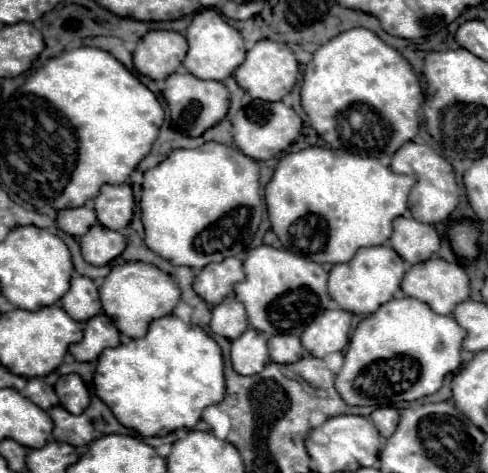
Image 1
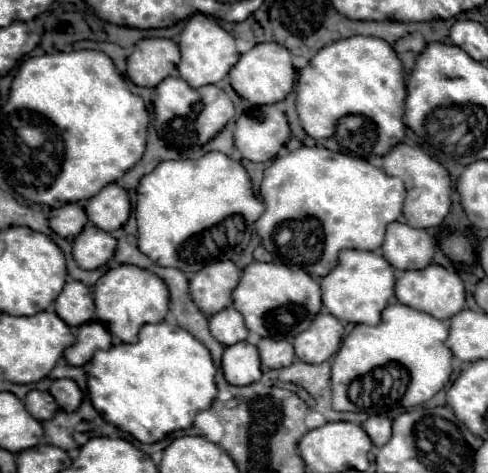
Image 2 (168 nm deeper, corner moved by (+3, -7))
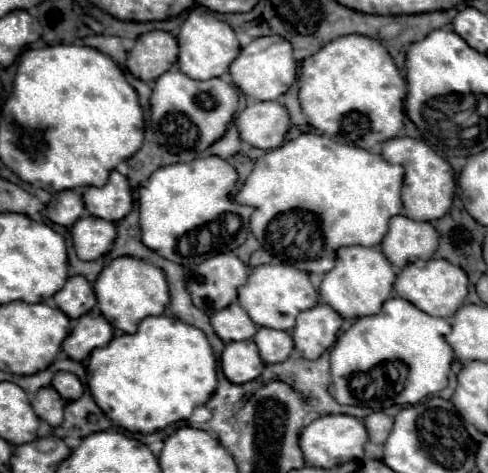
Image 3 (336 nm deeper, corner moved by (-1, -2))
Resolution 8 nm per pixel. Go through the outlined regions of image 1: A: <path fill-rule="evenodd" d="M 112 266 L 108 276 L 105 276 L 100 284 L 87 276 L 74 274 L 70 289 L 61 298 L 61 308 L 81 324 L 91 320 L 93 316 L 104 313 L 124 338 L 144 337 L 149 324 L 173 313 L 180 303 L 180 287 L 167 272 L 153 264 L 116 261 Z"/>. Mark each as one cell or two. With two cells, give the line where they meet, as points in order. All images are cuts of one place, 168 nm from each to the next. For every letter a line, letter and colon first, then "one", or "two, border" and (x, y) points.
A: two, border (99, 284), (98, 297), (103, 312)

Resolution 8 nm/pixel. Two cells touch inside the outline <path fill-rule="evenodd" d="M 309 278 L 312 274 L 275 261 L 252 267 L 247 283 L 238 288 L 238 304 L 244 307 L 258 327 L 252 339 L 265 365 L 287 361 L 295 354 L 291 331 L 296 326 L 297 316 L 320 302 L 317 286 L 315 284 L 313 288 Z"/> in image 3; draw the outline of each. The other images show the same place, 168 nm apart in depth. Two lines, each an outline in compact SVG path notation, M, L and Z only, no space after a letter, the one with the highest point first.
M274 263L260 264L252 267L247 283L238 288L238 304L244 307L257 327L283 330L290 333L296 326L298 314L310 310L320 302L320 294L316 284L311 284L312 274L298 270L290 264Z
M258 327L253 336L264 364L278 364L295 354L292 333L272 328Z

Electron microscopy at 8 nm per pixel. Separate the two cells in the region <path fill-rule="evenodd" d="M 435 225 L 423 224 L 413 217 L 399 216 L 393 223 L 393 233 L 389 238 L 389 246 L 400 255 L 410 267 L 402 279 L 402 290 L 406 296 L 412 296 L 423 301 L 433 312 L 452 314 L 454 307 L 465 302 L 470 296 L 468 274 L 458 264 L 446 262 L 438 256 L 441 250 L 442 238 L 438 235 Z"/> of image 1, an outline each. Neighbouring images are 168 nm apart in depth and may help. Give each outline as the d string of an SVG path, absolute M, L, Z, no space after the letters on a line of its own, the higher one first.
M399 216L393 223L393 233L389 238L389 246L409 265L424 263L438 256L442 238L435 225L423 224L413 217Z
M435 256L424 263L413 264L405 272L402 279L402 290L406 296L412 296L423 301L433 312L440 314L452 314L454 307L460 302L465 302L470 296L470 284L468 274L458 264L446 262L442 257Z

